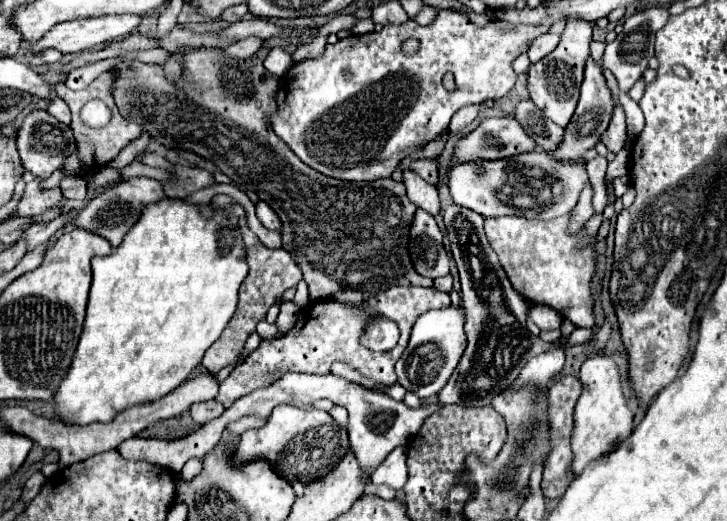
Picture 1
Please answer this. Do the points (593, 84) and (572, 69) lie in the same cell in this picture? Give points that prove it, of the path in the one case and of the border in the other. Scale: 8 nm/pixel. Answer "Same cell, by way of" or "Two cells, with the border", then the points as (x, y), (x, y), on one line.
Two cells, with the border (565, 129), (568, 127), (577, 108), (585, 65), (591, 56)

